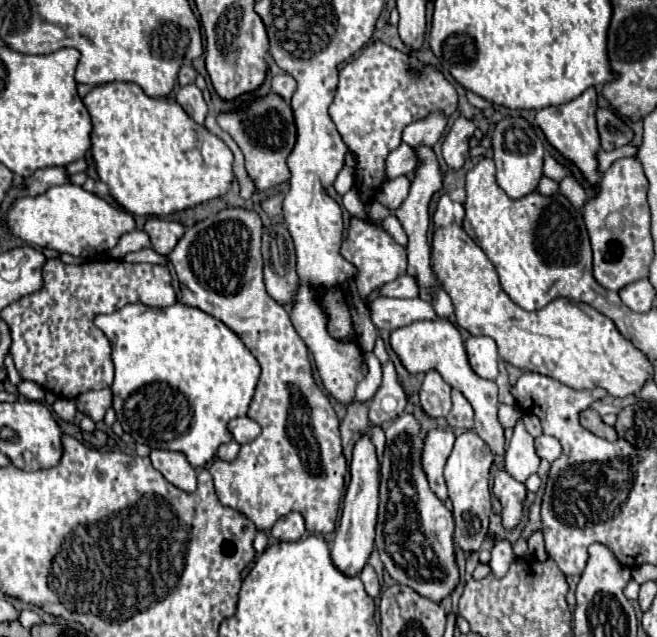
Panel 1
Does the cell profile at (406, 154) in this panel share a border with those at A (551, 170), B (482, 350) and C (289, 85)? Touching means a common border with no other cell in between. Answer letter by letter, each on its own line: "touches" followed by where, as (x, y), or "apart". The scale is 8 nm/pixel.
A: apart
B: apart
C: apart

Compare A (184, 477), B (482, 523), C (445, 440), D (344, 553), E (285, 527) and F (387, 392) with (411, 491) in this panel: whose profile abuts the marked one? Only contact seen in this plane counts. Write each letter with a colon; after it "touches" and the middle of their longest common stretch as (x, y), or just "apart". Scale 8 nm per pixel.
A: apart
B: touches (453, 529)
C: touches (426, 474)
D: touches (377, 503)
E: apart
F: touches (384, 445)

